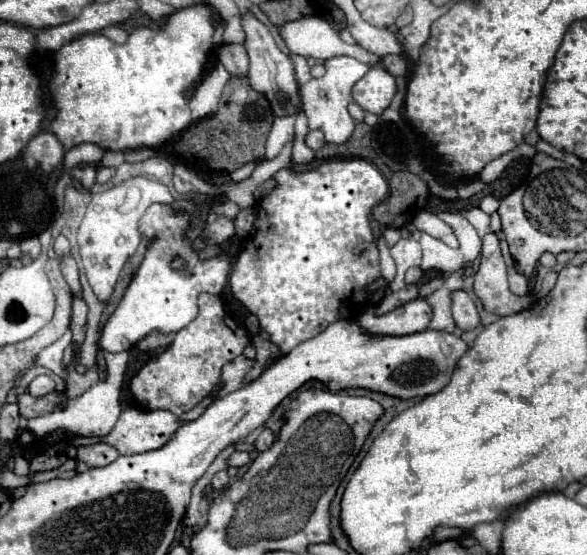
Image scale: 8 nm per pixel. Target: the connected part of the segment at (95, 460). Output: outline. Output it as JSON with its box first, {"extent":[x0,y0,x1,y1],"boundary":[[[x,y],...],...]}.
{"extent":[77,443,120,467],"boundary":[[[97,443],[97,445],[89,445],[89,447],[79,447],[77,455],[79,455],[79,461],[83,461],[87,467],[105,467],[105,465],[113,463],[120,453],[107,443]]]}

